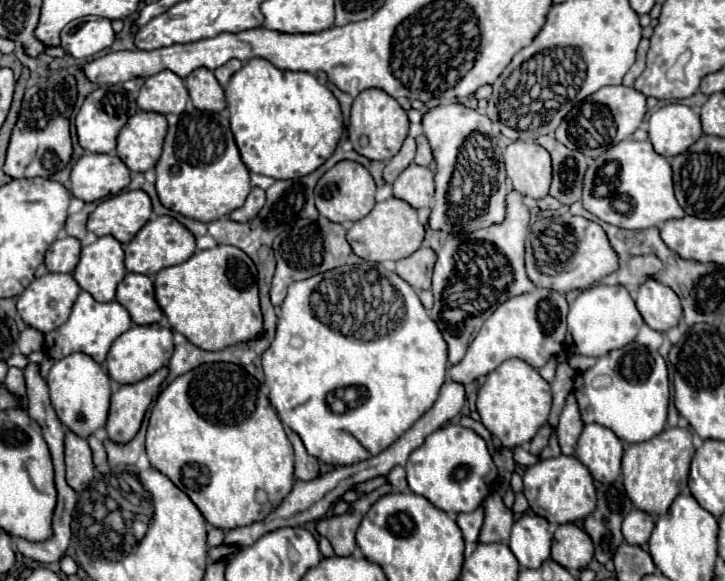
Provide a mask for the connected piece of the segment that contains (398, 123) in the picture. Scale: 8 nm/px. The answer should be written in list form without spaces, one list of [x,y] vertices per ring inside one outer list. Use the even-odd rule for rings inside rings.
[[[371,88],[371,90],[363,90],[355,98],[351,106],[351,122],[347,130],[355,152],[359,152],[369,160],[389,160],[399,152],[403,140],[407,138],[409,120],[407,120],[407,112],[399,106],[395,98],[391,98],[383,90]]]

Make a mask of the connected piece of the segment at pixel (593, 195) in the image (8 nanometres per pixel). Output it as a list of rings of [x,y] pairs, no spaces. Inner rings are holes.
[[[623,140],[617,146],[609,148],[603,156],[595,158],[587,172],[585,172],[585,186],[583,186],[583,206],[599,220],[625,228],[625,230],[641,230],[663,224],[671,218],[683,218],[685,212],[679,208],[675,194],[673,194],[673,180],[671,180],[671,164],[667,158],[659,156],[651,142],[635,142]],[[607,164],[617,164],[613,174],[605,172]]]

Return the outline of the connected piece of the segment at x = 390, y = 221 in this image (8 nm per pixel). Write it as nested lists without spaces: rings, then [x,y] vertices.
[[[389,198],[385,202],[377,202],[375,208],[361,220],[357,220],[347,230],[347,242],[351,250],[367,260],[367,262],[385,262],[385,260],[401,260],[411,256],[423,242],[425,228],[417,220],[417,212],[399,198]]]

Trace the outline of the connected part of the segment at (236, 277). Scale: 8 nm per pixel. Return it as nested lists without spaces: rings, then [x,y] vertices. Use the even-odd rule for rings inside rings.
[[[215,246],[211,250],[195,252],[187,262],[163,268],[155,276],[155,300],[167,316],[171,328],[181,332],[191,344],[203,350],[223,350],[237,342],[255,340],[263,329],[263,316],[257,290],[257,268],[253,260],[235,246]]]

